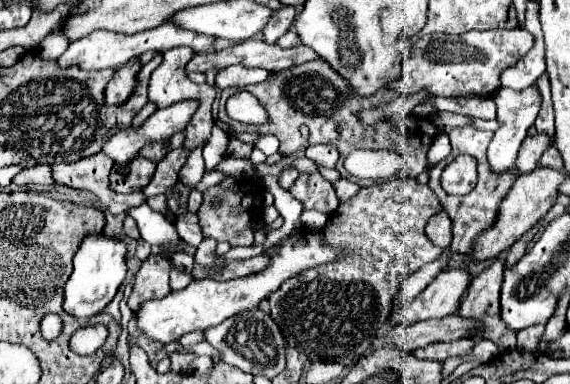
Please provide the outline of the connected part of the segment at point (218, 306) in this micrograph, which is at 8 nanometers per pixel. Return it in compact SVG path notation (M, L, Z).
M308 229L292 231L290 237L274 243L264 253L270 257L270 263L266 265L266 269L252 273L250 277L218 281L218 283L210 281L210 279L192 281L182 291L174 291L162 299L152 299L152 301L142 303L142 307L138 311L138 327L154 341L160 341L160 343L176 341L184 333L206 329L210 325L218 325L232 315L238 315L242 311L258 307L264 299L270 297L270 293L274 293L290 277L294 277L306 269L338 261L348 255L348 251L326 243L324 237L320 235L320 231L308 231Z

